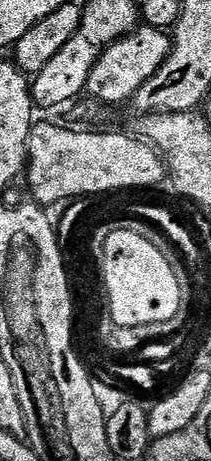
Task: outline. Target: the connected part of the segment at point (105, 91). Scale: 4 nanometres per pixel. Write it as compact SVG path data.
M139 26L131 35L117 39L111 47L106 47L100 57L92 65L88 73L85 94L91 95L98 103L126 103L129 104L135 93L154 76L168 61L172 39L167 32L155 27Z

